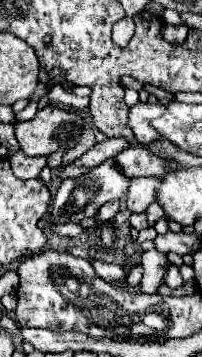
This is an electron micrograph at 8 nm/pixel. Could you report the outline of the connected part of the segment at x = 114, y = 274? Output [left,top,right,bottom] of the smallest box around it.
[92,259,126,281]

